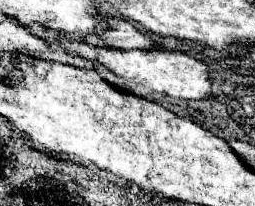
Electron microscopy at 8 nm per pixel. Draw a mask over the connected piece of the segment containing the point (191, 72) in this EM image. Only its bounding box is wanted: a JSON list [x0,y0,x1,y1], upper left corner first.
[59,35,211,99]

